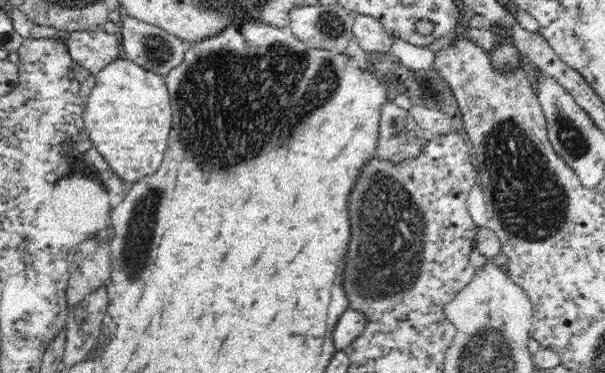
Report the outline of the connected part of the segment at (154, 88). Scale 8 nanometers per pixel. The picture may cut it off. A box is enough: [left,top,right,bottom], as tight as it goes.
[83,58,171,183]

